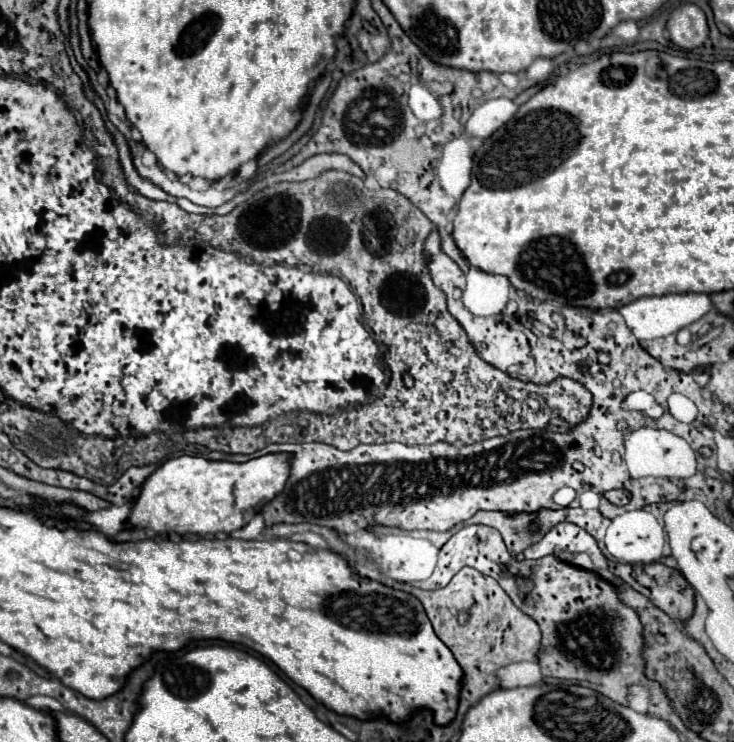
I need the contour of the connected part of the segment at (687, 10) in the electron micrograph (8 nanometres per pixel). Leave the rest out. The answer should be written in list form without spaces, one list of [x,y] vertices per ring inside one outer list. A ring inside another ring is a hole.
[[[690,2],[678,6],[670,14],[666,28],[670,32],[670,40],[680,48],[698,48],[708,38],[706,16],[696,4]]]

